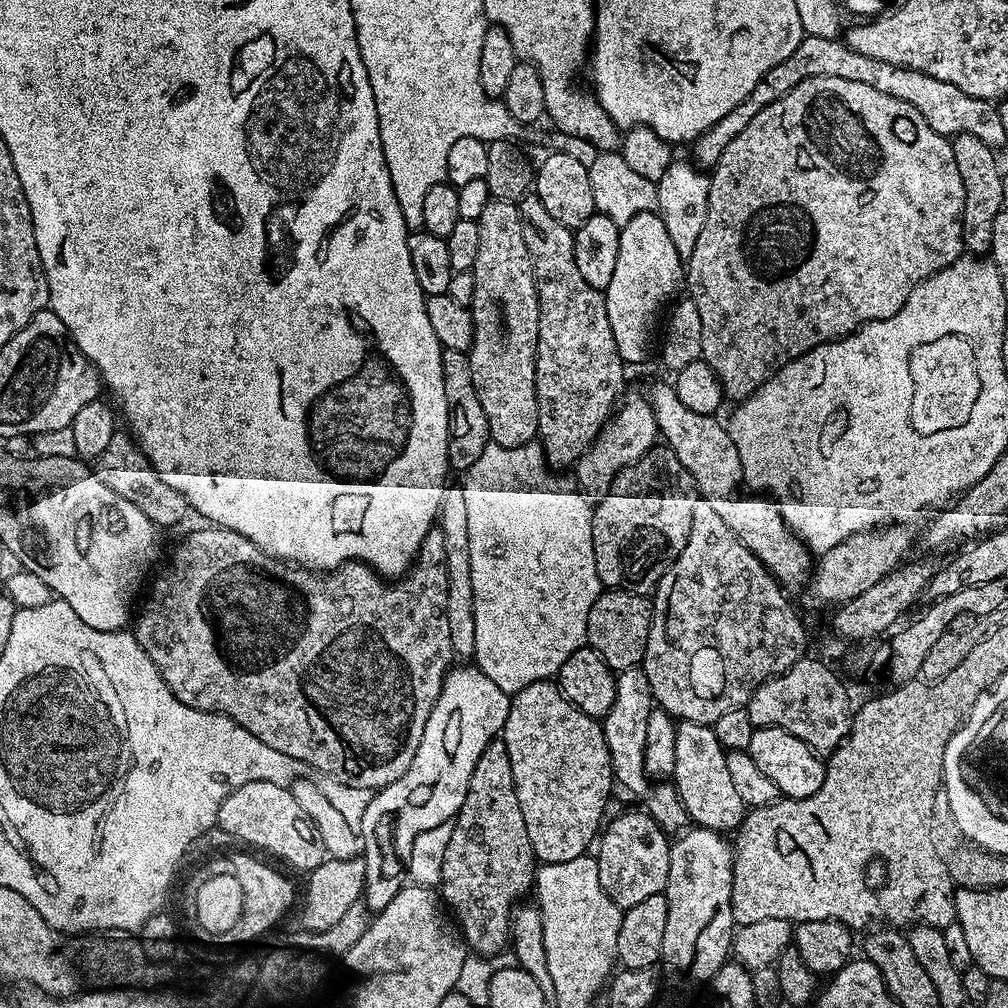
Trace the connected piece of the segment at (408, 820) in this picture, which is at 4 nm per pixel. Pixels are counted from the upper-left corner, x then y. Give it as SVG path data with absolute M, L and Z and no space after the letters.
M475 666L453 667L444 678L422 730L422 742L402 778L379 789L358 825L366 866L362 903L369 913L381 912L405 887L414 838L434 826L449 823L460 811L470 786L470 774L491 740L501 735L508 717L509 693L498 690Z

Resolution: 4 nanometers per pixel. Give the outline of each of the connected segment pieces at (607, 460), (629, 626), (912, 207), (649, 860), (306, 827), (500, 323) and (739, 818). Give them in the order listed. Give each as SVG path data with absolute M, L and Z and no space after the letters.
M647 395L627 396L623 397L622 403L617 407L612 419L604 425L604 429L597 434L594 442L583 452L574 465L577 480L575 483L589 497L599 498L603 496L623 468L638 462L638 458L646 455L657 443L656 419Z
M604 590L590 606L588 615L588 639L587 647L593 648L613 670L635 668L644 659L646 650L646 638L650 638L650 626L652 625L653 601L647 595L638 592L626 592L623 590Z
M806 78L798 82L794 90L782 94L782 98L770 102L770 106L763 108L750 126L746 126L730 146L726 146L722 158L718 158L715 168L711 169L706 222L702 226L702 234L698 234L698 242L694 242L694 254L686 258L686 292L694 306L698 306L702 321L700 355L712 367L714 374L718 374L725 397L732 402L745 400L791 360L820 344L849 336L863 324L898 314L923 280L953 264L965 251L963 209L964 187L958 165L954 163L952 141L931 128L930 122L926 122L910 102L882 94L882 90L874 90L874 86L866 86L862 82L846 82L846 78Z
M639 811L624 812L613 820L611 817L599 833L598 847L594 852L602 890L623 910L638 906L638 902L645 898L661 895L670 874L672 846L669 833L660 828L647 811Z
M269 780L244 783L223 800L217 825L233 839L261 848L258 849L261 853L269 852L285 860L301 874L312 872L326 859L316 826L310 822L310 818L306 818L302 806L298 806L291 787L282 784Z
M489 199L486 210L479 218L482 238L478 245L478 258L474 258L474 298L472 313L472 347L468 349L470 378L474 378L474 390L482 411L486 414L491 443L503 448L522 448L538 436L538 394L536 393L536 347L538 338L538 314L540 303L536 293L536 275L530 262L530 250L522 238L522 218L519 207L510 200Z
M689 720L676 724L674 770L671 779L693 825L728 834L728 831L731 833L739 829L744 823L746 805L742 802L738 790L734 790L734 782L730 782L730 774L726 770L725 749L720 747L711 726Z

